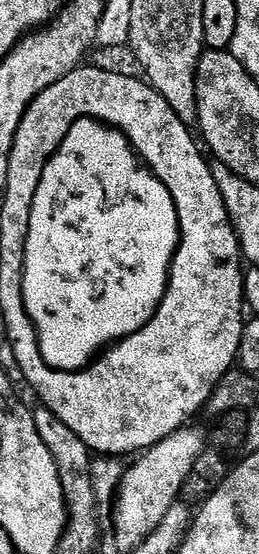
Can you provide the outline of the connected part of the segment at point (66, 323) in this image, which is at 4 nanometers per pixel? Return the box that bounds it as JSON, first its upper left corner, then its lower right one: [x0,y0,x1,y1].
[22,121,180,370]

